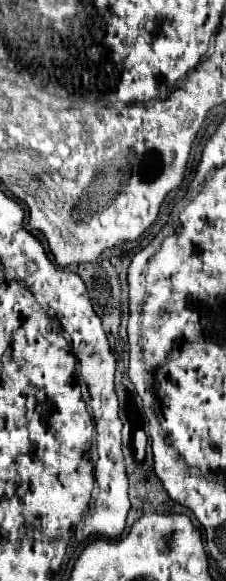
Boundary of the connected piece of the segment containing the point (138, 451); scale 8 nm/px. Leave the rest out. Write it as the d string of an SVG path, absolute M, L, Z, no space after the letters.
M139 429L133 439L131 439L131 447L133 447L133 455L137 461L141 461L145 457L145 445L147 445L147 435L143 429Z

